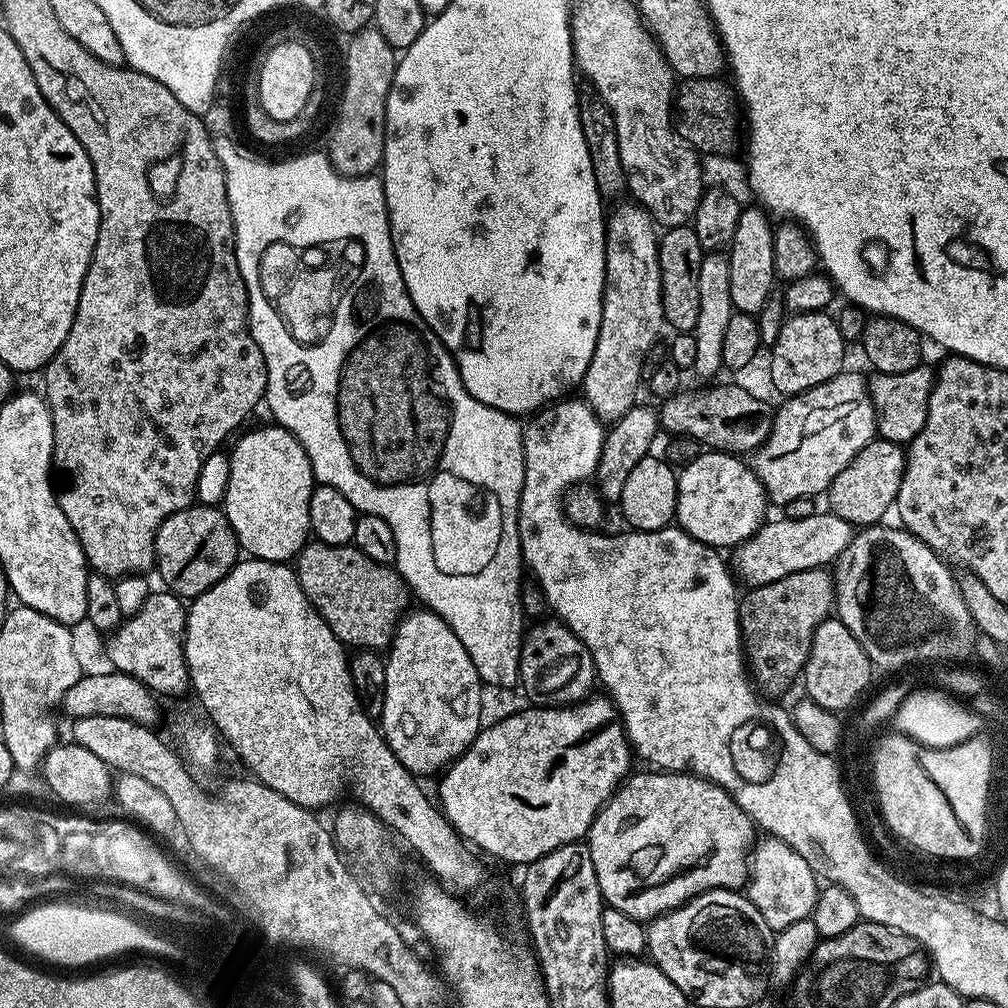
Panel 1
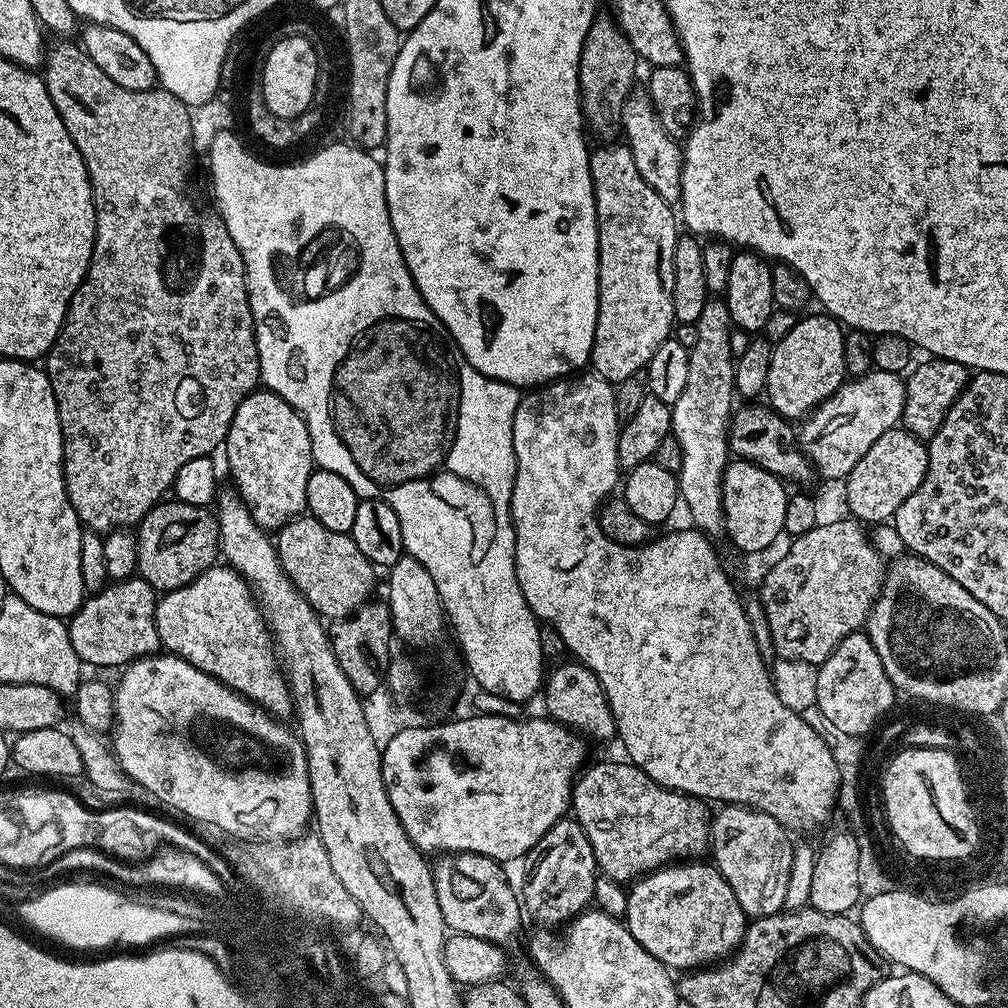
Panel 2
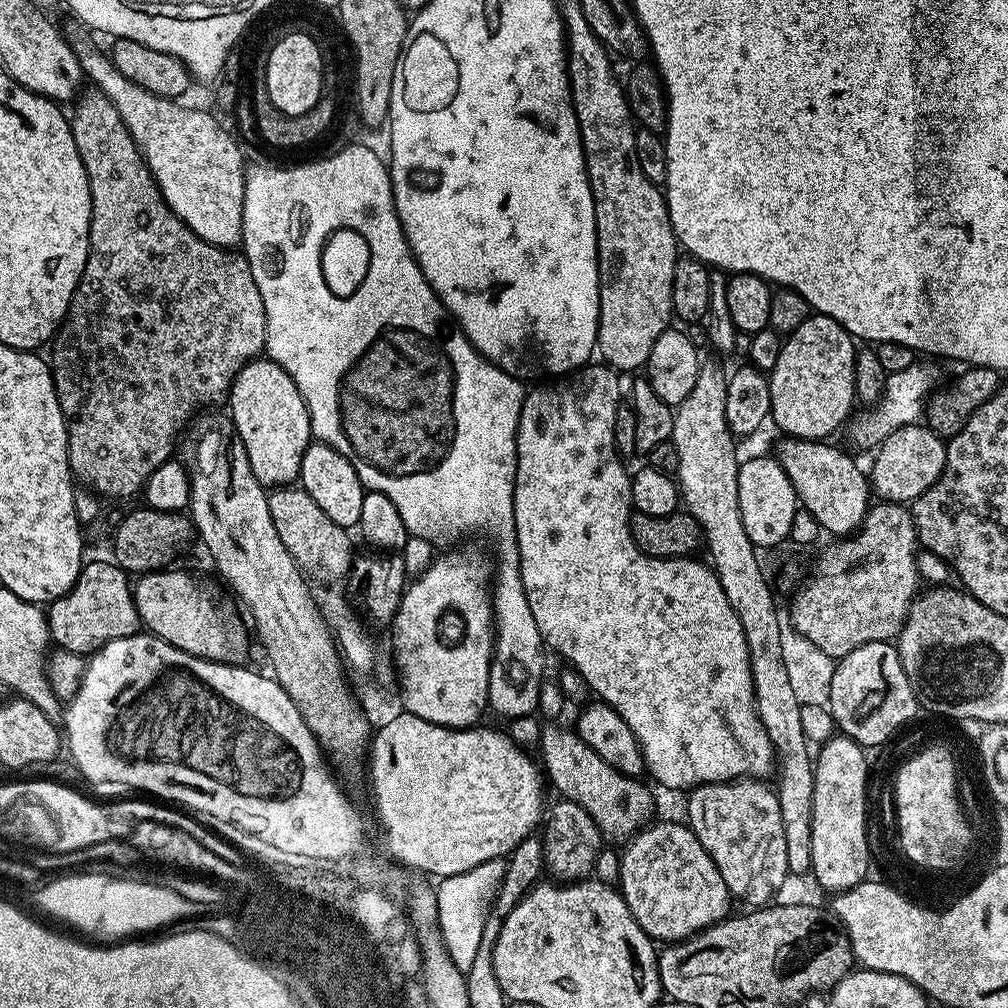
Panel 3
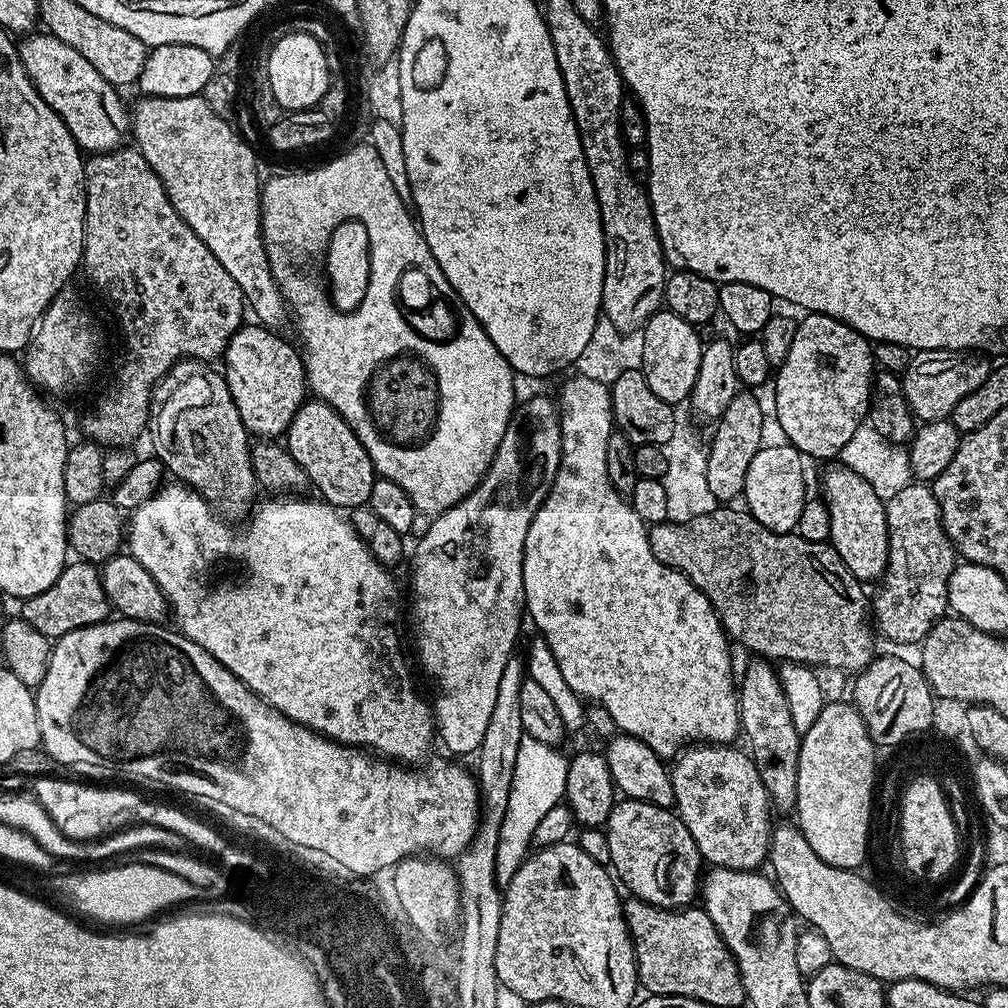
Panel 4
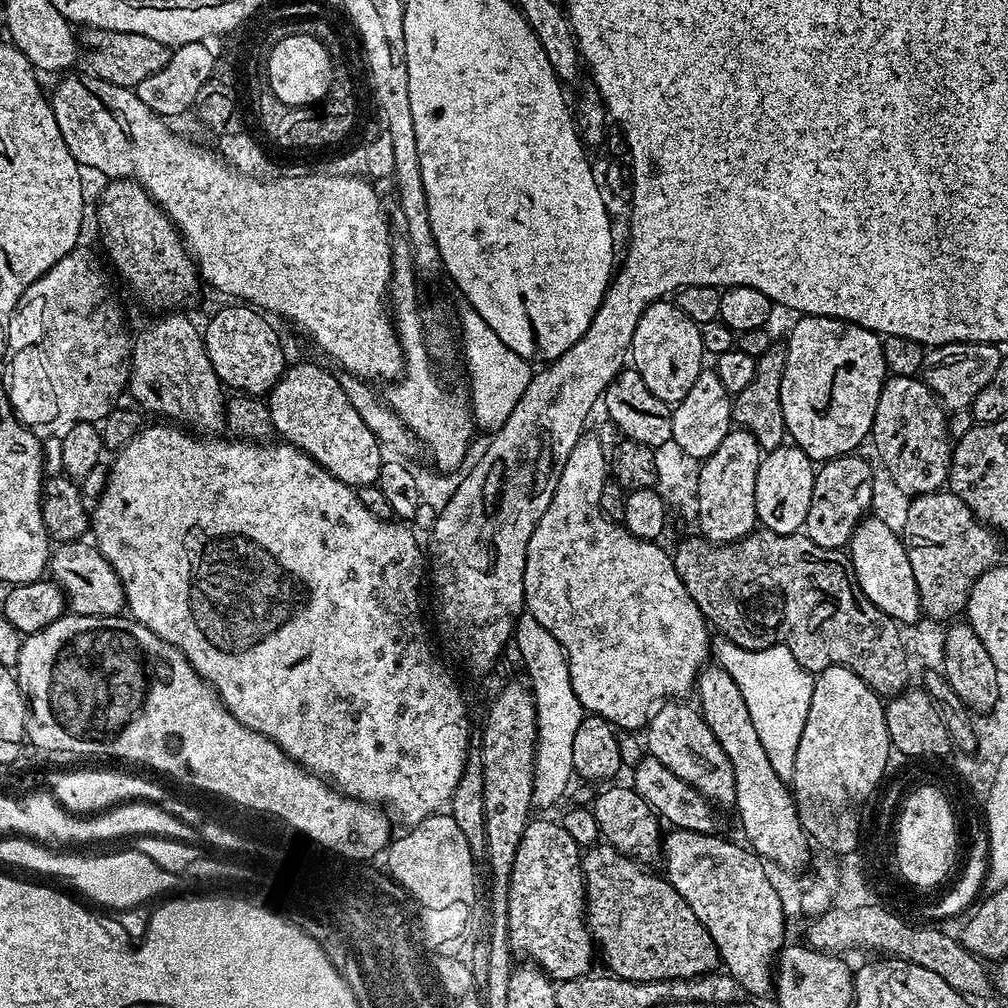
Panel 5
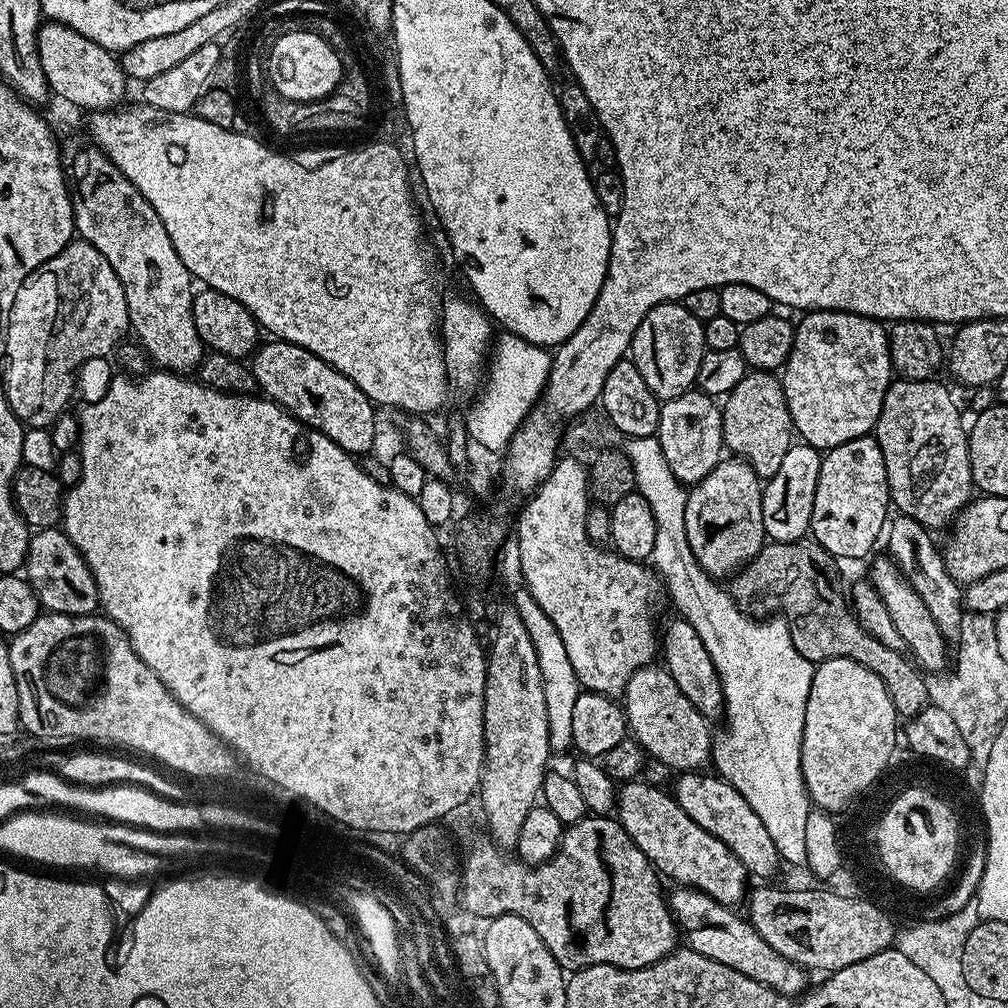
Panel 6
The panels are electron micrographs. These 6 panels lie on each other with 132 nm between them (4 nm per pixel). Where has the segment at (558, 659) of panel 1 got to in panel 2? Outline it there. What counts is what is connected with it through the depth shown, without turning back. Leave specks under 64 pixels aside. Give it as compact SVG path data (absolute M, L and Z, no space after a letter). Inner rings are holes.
M579 662L572 664L557 663L556 669L547 673L542 685L542 697L544 696L544 708L551 719L557 720L565 728L571 728L573 732L592 740L608 740L616 736L616 723L614 714L610 710L610 702L604 697L602 686L598 678Z

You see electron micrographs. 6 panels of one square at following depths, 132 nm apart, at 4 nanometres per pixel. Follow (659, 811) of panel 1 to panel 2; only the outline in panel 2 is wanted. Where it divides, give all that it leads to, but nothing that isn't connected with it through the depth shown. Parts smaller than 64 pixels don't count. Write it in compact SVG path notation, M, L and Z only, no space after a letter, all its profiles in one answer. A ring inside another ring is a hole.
M608 760L605 764L585 767L577 775L572 786L571 815L580 823L590 846L594 850L597 869L603 875L621 882L635 882L641 876L663 868L673 862L684 862L689 858L700 858L710 848L710 811L705 801L661 788L644 771L631 762L615 764Z

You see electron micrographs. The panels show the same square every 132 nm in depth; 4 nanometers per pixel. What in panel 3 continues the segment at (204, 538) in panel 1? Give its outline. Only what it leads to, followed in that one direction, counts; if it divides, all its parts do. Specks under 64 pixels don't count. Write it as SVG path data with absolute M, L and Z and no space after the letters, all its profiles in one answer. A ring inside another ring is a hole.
M147 506L139 507L133 512L125 511L119 524L115 525L111 559L129 574L167 569L171 565L168 563L194 540L191 519L178 512L159 512Z

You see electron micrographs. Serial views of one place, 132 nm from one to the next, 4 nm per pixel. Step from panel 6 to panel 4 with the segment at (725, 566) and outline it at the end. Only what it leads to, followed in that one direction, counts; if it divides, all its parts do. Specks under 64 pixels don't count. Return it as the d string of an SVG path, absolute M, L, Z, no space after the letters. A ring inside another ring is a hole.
M741 391L726 406L720 419L715 421L716 433L712 436L712 445L707 445L708 465L706 466L706 482L709 483L710 493L718 502L732 502L741 495L746 482L746 470L750 470L750 462L754 454L762 447L760 440L764 436L764 408L755 400L753 393Z

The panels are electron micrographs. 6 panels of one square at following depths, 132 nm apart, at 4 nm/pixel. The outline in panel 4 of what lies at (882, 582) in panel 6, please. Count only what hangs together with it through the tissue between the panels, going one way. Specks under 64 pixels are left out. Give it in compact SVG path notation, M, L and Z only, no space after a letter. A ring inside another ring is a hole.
M835 466L824 476L822 499L830 514L830 534L828 540L832 548L846 562L850 574L861 582L876 580L888 570L890 555L890 525L885 501L874 494L874 489L866 478L858 478L854 470Z

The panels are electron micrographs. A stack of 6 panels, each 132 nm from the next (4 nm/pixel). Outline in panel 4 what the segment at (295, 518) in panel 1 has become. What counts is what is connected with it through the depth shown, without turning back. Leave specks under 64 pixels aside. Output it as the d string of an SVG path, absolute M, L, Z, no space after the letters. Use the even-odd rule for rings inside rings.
M248 322L235 332L224 347L224 381L228 383L234 406L238 406L238 414L246 430L256 438L283 437L294 414L306 400L303 355L295 343L287 344L282 337L259 323Z

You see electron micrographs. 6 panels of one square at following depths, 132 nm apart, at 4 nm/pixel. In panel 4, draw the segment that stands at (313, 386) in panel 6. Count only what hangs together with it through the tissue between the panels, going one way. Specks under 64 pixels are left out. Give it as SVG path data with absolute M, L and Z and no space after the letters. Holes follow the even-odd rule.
M309 399L301 404L294 414L286 433L286 447L288 453L306 470L308 483L313 489L317 488L319 499L334 505L338 510L351 510L368 503L370 490L374 490L374 482L377 480L376 467L370 462L370 454L366 454L366 446L358 442L354 430L334 409L323 400Z

